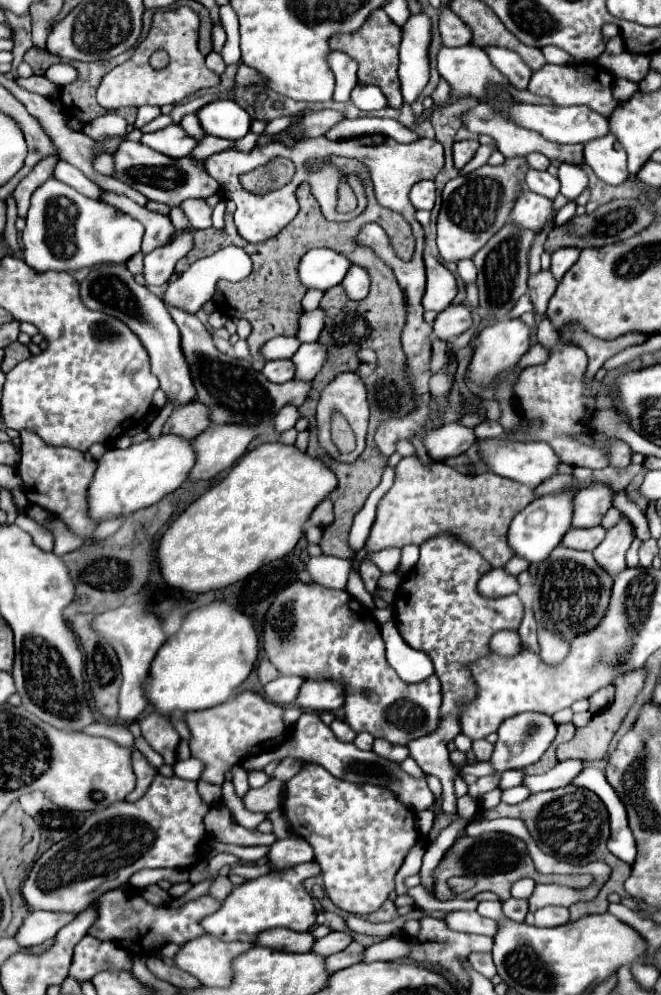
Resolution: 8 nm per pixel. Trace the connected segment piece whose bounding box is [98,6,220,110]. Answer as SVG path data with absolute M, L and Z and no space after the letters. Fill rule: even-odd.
M178 6L174 10L158 11L153 16L152 28L142 40L132 58L124 64L110 70L98 88L98 104L106 110L118 110L122 106L164 106L164 104L180 104L190 94L216 86L220 76L216 76L204 64L204 56L198 50L198 34L200 20L198 15L187 6ZM156 50L166 50L170 54L170 64L164 70L152 70L148 58Z

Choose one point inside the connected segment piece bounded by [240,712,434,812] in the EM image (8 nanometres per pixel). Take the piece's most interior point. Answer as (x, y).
(312, 740)

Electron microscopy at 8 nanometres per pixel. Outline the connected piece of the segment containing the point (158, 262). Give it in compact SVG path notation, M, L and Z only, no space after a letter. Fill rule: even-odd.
M196 228L174 232L166 246L160 246L144 256L146 286L162 286L174 274L176 262L192 250Z

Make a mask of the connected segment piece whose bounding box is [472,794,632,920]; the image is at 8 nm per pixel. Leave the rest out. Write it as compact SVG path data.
M570 794L570 800L526 800L520 802L516 806L510 806L506 802L500 802L496 808L492 810L484 810L478 804L478 812L472 820L484 820L484 818L500 818L500 816L510 816L510 818L520 818L522 822L526 820L528 832L534 834L536 844L546 850L546 854L552 854L554 858L560 858L564 862L576 862L576 864L586 864L586 862L606 862L612 868L612 876L610 880L602 886L600 894L590 900L590 902L580 902L580 904L572 904L570 910L570 920L578 920L582 916L588 914L604 914L608 908L608 900L606 896L610 892L618 892L622 898L626 896L624 890L624 880L630 876L632 868L630 864L618 860L614 854L608 852L606 842L610 836L610 826L608 826L608 812L604 808L604 804L600 802L600 798L596 794Z

